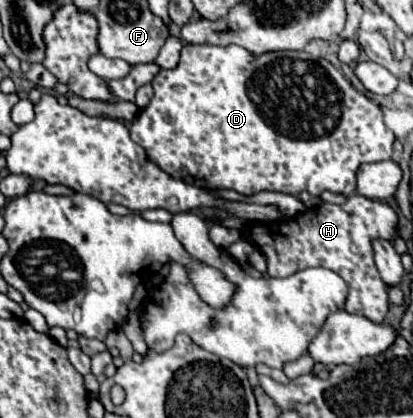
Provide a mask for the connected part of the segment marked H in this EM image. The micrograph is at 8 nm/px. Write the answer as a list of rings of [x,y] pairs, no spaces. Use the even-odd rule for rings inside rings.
[[[351,194],[343,204],[321,204],[319,208],[309,208],[295,218],[287,218],[277,224],[253,222],[245,230],[245,238],[259,246],[261,252],[267,256],[269,276],[289,278],[295,272],[311,266],[333,270],[349,286],[345,310],[349,314],[365,316],[373,322],[383,322],[389,298],[385,292],[385,282],[381,280],[373,262],[371,240],[393,240],[393,236],[397,234],[395,226],[397,214],[389,204]]]

